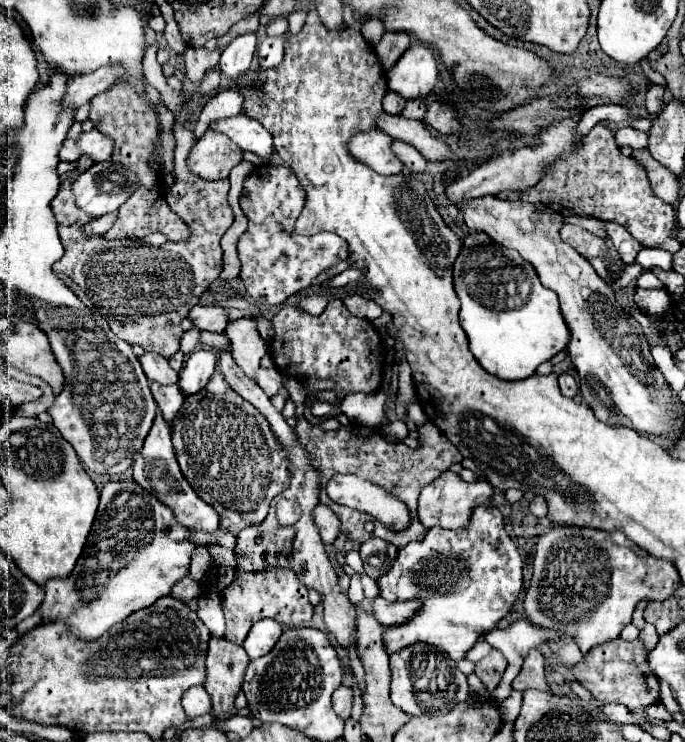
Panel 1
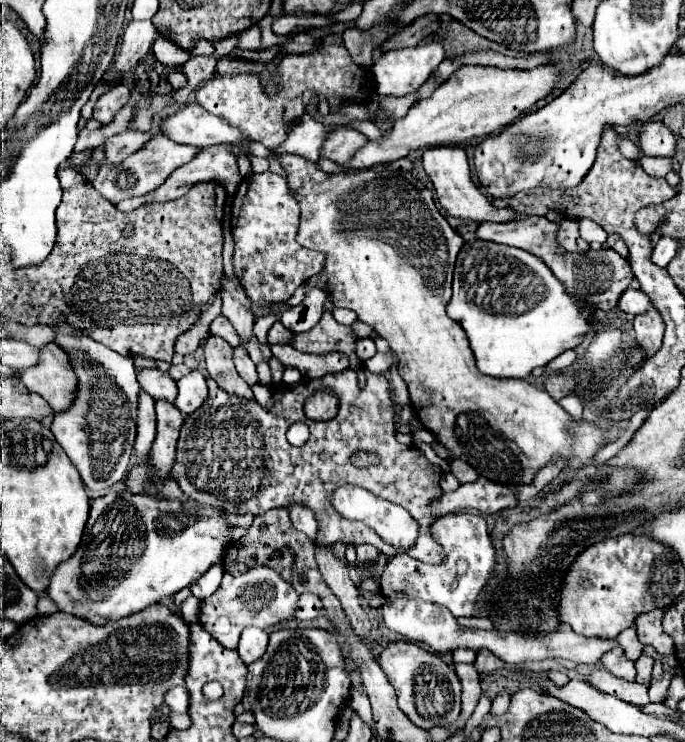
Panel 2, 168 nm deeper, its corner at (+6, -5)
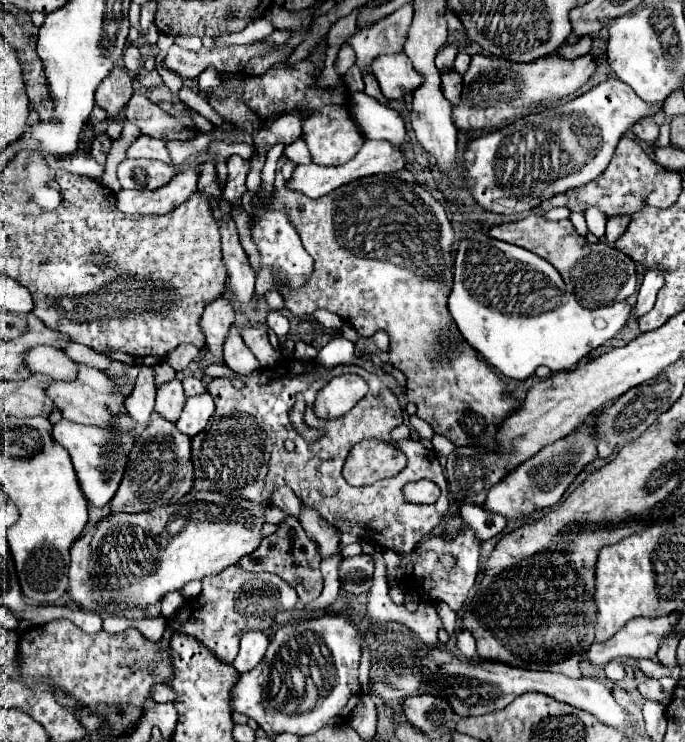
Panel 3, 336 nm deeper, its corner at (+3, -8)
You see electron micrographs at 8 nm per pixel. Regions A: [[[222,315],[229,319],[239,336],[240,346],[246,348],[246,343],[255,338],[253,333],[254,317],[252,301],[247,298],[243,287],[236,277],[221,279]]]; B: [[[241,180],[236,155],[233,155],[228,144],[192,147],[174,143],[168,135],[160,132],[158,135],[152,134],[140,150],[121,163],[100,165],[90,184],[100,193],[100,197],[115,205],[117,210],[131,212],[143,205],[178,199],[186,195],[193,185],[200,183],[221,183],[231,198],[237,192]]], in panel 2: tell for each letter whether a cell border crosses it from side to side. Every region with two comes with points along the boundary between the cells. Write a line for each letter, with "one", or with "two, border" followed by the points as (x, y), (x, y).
A: one
B: two, border (201, 148), (186, 163), (181, 164), (160, 185), (140, 196), (124, 198), (116, 206)

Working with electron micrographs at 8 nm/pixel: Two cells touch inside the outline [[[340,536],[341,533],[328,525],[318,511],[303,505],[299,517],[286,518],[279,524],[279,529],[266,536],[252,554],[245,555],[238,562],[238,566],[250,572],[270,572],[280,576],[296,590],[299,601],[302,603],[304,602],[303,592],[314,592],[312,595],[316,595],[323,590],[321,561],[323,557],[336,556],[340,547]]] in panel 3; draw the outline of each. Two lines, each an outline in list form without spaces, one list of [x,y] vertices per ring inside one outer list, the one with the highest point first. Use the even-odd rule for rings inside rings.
[[[303,505],[298,521],[300,521],[308,538],[318,546],[321,557],[336,556],[338,547],[340,547],[341,533],[337,529],[333,529],[331,525],[328,525],[328,522],[321,517],[318,511]]]
[[[289,516],[279,524],[276,532],[264,538],[260,546],[252,551],[252,554],[245,555],[238,562],[238,566],[244,567],[250,572],[270,572],[280,576],[296,590],[299,601],[302,603],[304,602],[303,592],[314,592],[312,595],[316,595],[323,590],[322,559],[318,546],[305,534],[298,517]]]

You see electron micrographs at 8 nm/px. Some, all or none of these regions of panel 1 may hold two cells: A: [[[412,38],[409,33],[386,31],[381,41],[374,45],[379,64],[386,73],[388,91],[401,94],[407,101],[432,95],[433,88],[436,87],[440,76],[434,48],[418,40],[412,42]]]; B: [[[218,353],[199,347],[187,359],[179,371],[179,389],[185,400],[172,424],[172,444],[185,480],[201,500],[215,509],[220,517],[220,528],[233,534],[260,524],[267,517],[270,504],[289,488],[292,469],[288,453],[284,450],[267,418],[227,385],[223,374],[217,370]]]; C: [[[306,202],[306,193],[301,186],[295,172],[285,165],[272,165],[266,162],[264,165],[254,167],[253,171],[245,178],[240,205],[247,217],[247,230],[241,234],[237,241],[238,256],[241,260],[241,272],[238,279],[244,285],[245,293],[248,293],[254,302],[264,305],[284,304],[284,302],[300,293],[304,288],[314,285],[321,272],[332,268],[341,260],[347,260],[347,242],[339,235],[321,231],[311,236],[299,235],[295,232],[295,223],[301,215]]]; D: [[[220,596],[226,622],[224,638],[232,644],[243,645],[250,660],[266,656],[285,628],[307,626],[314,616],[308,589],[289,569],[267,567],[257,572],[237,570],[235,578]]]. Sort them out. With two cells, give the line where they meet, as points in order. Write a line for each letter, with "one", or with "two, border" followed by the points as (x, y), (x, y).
A: two, border (413, 42), (399, 57), (385, 71)
B: two, border (217, 370), (202, 389), (196, 393), (186, 395)
C: one
D: two, border (284, 628), (271, 618), (261, 618), (248, 630), (242, 644)

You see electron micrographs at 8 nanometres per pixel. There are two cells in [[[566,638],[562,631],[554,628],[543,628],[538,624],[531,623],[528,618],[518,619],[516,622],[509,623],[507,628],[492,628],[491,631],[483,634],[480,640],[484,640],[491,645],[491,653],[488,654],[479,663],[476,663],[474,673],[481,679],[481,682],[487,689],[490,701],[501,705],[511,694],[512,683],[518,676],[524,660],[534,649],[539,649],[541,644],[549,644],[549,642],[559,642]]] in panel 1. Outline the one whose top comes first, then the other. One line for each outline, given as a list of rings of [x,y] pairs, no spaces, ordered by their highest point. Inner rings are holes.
[[[528,618],[518,619],[516,622],[509,623],[507,628],[492,628],[491,631],[483,634],[480,640],[484,640],[488,645],[491,645],[492,649],[499,650],[500,654],[506,659],[507,669],[503,673],[503,677],[497,685],[497,688],[490,692],[490,701],[501,705],[506,698],[509,698],[511,694],[512,683],[515,677],[518,676],[521,670],[524,660],[529,653],[534,649],[539,649],[541,644],[549,644],[549,642],[559,642],[566,638],[566,635],[562,631],[555,630],[554,628],[543,628],[543,626],[538,626],[538,624],[531,623]]]
[[[491,649],[490,654],[480,660],[479,663],[476,663],[474,673],[481,679],[487,689],[487,693],[490,694],[499,685],[506,669],[507,663],[503,654],[500,654],[499,650]]]

